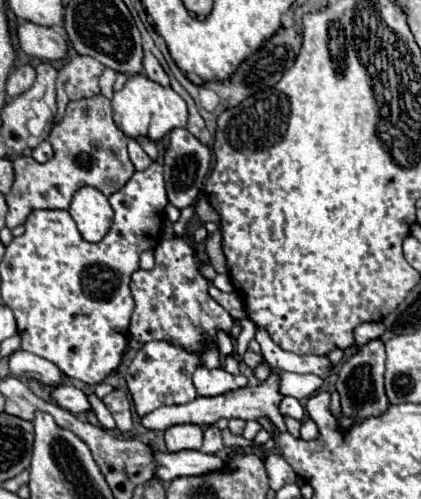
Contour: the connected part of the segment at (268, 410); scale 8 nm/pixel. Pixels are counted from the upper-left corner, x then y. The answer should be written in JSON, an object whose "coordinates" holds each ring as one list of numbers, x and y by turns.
{"coordinates":[[270,372,270,376,260,382,260,386,256,388,238,388,238,390,230,390,226,394,220,394,220,396,214,396,214,398,194,398,192,402,184,404,184,406,160,406,158,410,154,410,152,414,146,414,142,418,142,424,150,430,166,430,174,424,216,424,220,418,240,418,240,420,258,420,258,418,270,418,272,424,278,428,278,432,286,432,286,424,284,424,284,418,278,410,280,402,282,402,284,394,280,392,280,376,278,372]]}

